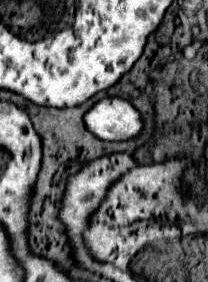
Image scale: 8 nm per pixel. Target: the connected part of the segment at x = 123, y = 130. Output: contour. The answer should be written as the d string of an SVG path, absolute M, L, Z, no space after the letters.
M106 97L96 103L84 115L84 123L102 141L136 139L144 129L140 111L120 97Z

